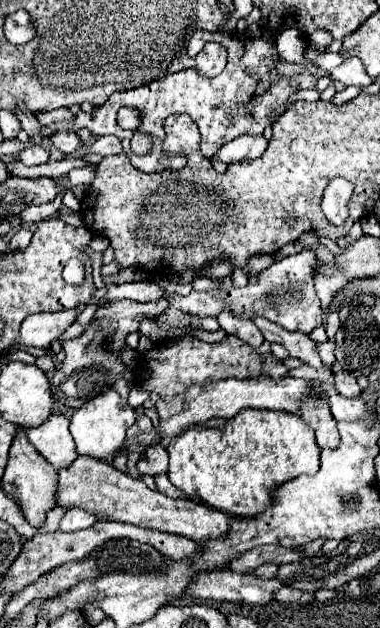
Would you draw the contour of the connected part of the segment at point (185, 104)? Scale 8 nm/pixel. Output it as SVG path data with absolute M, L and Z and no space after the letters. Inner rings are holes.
M195 31L195 35L189 39L187 45L187 53L191 57L195 57L205 43L209 41L217 41L221 45L227 47L229 59L227 59L227 67L223 73L219 73L217 77L203 77L199 75L195 69L185 69L179 73L171 73L165 75L163 79L155 79L155 83L147 83L147 87L135 87L131 91L123 91L123 93L113 93L101 107L97 107L93 113L83 113L79 111L75 115L73 121L65 121L65 123L53 123L43 127L41 135L43 137L51 137L53 133L61 131L61 129L89 129L95 137L101 135L115 135L119 137L123 151L129 155L131 163L135 169L143 171L143 173L155 173L155 171L163 171L163 169L183 169L187 165L187 157L171 157L167 159L165 155L161 155L161 141L165 139L165 131L163 131L163 121L169 115L175 113L187 113L199 127L201 131L201 153L205 157L213 157L225 143L233 141L239 135L259 135L263 133L263 129L267 125L271 125L269 117L271 113L281 115L285 113L285 101L289 99L291 93L299 91L299 89L313 89L317 79L311 77L309 69L303 67L303 73L299 75L291 75L287 79L283 79L277 71L277 61L279 61L279 53L275 49L273 43L265 41L265 39L255 39L251 41L245 35L239 33L209 33L209 31ZM247 69L253 69L255 73L249 75ZM129 105L141 111L143 115L143 133L149 133L153 137L153 149L145 155L145 157L137 157L131 147L131 141L135 131L123 131L117 125L117 109Z

